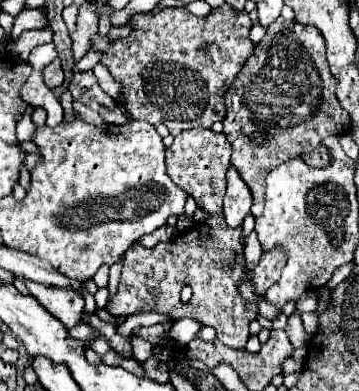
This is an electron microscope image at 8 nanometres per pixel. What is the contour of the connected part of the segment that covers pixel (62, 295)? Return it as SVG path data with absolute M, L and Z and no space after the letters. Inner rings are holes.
M18 277L18 279L22 279L26 283L30 295L36 297L40 301L40 305L46 307L68 329L82 319L84 299L78 293L74 293L72 289L56 289L52 285L40 285L26 277Z

